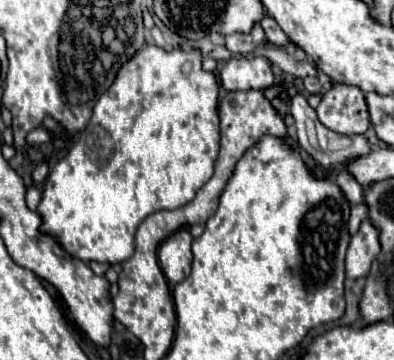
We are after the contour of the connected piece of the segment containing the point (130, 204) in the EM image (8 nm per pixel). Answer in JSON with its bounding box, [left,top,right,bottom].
[37,45,219,265]

